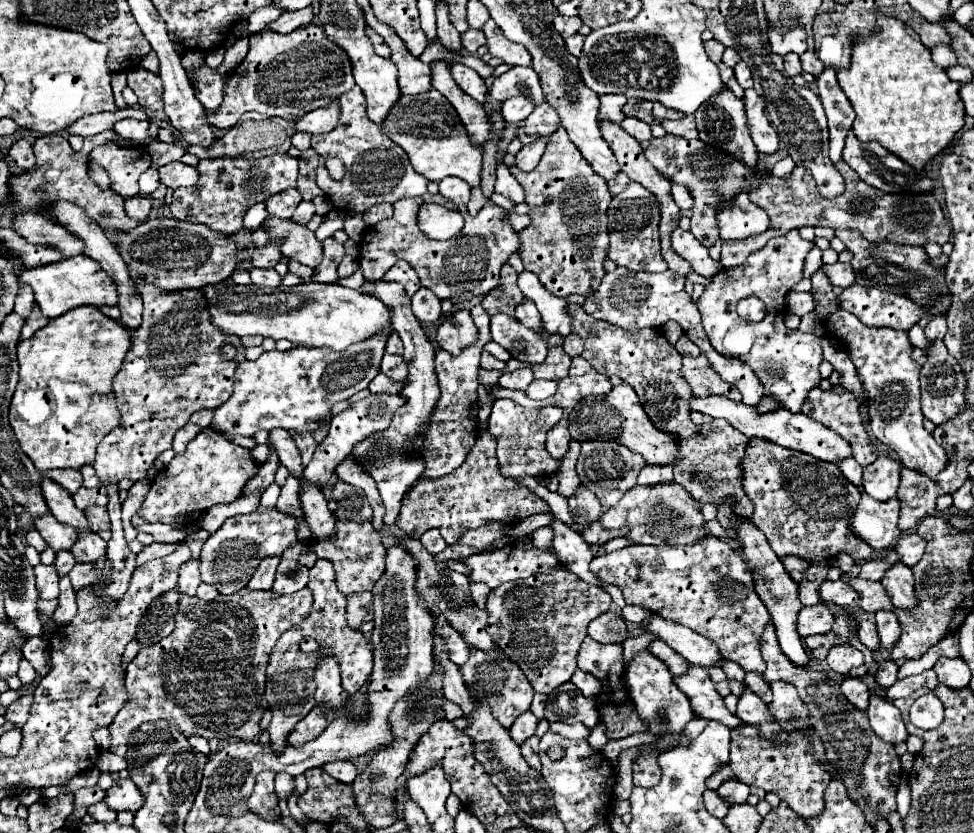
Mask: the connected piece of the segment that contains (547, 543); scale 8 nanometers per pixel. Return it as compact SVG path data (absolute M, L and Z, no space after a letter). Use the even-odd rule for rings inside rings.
M542 526L542 528L534 530L534 532L530 534L530 540L532 540L534 546L556 554L556 550L552 550L552 528L550 528L550 526Z

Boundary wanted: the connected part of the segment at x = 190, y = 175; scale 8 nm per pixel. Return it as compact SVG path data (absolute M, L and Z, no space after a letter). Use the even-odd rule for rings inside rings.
M170 162L162 168L158 168L160 182L168 188L180 188L180 186L194 186L198 182L198 170L192 166L186 166L184 162Z

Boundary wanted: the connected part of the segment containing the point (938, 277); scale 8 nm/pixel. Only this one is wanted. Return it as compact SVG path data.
M836 230L836 236L846 244L846 248L854 254L852 266L856 270L856 282L860 286L876 286L880 290L890 290L892 294L908 294L908 298L916 298L916 302L928 302L940 286L948 290L944 280L944 270L936 270L930 264L928 254L920 246L900 246L900 244L870 244L860 236L858 230Z

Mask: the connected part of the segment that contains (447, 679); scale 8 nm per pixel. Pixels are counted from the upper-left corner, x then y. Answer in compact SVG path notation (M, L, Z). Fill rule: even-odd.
M434 634L432 638L434 638L434 660L436 666L440 666L440 674L444 674L444 696L456 702L464 714L470 714L472 702L464 686L464 680L460 678L460 668L448 658L448 650L444 650L444 640L440 640L438 634Z

